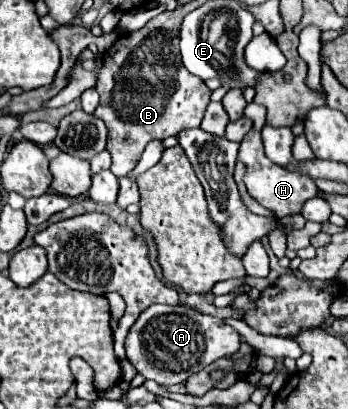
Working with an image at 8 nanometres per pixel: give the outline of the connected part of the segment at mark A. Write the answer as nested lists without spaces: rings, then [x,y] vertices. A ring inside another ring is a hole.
[[[152,304],[132,326],[126,338],[126,358],[148,380],[160,386],[182,384],[188,376],[200,372],[218,358],[232,356],[240,350],[242,336],[224,320],[206,316],[186,304]]]

